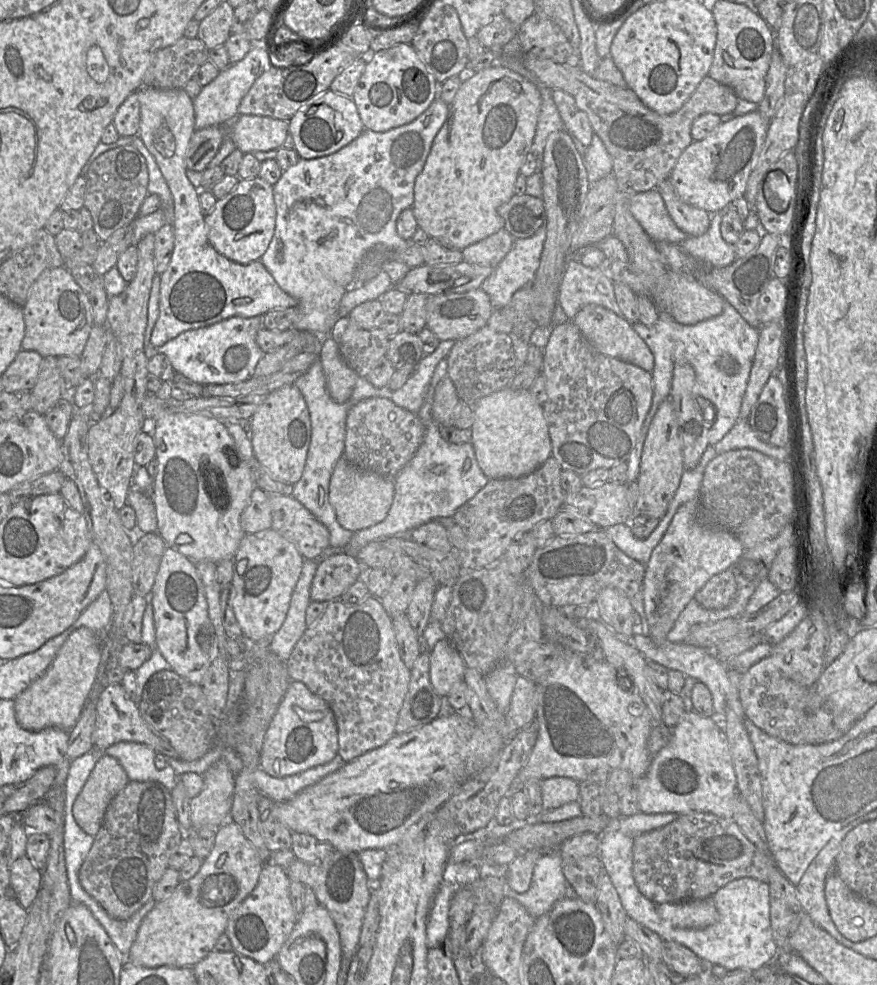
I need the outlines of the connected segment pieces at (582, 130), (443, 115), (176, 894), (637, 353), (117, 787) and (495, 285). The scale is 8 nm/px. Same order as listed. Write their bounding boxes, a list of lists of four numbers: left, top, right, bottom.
[[552,88,594,147],[260,96,449,337],[129,820,265,968],[571,304,654,372],[72,756,128,837],[482,225,545,309]]

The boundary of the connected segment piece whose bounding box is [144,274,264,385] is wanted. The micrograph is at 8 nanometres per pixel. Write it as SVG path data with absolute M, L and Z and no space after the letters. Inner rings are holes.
M160 275L152 280L148 301L147 326L144 347L148 358L155 354L168 357L174 371L201 385L239 383L252 376L264 352L256 343L256 335L263 328L263 316L251 318L230 317L215 324L185 331L160 347L150 344L152 330L159 316Z

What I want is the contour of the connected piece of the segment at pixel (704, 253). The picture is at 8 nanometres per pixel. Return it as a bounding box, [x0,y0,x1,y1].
[680,212,737,267]

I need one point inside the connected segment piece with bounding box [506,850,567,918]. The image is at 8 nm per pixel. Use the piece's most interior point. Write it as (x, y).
(548, 885)

